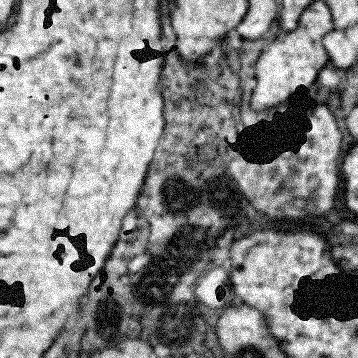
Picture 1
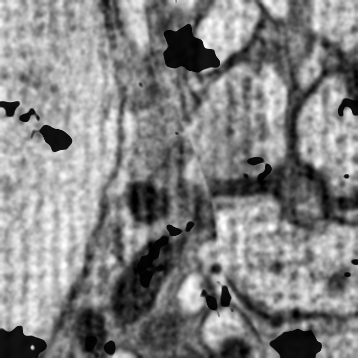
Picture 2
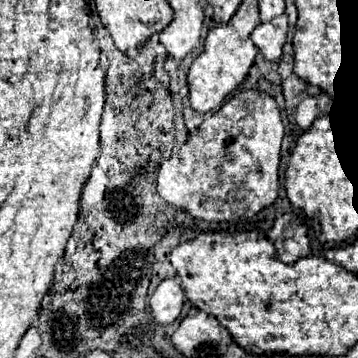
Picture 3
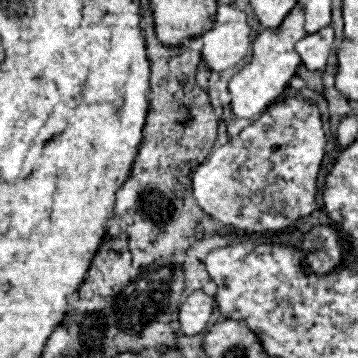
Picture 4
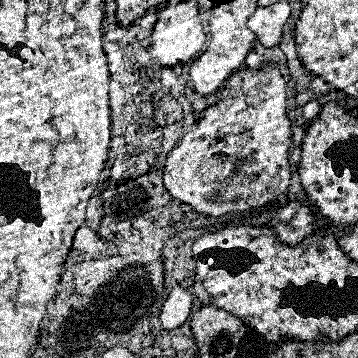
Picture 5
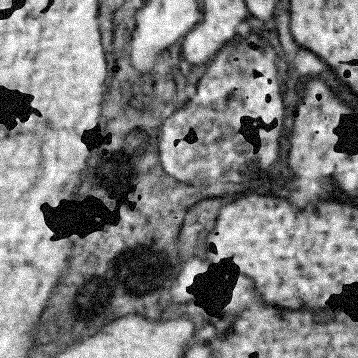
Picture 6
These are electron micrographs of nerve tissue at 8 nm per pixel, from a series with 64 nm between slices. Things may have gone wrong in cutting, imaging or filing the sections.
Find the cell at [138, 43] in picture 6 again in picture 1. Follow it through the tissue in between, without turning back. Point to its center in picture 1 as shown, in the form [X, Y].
[262, 6]

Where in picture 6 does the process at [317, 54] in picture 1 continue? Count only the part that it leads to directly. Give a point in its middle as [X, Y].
[223, 9]

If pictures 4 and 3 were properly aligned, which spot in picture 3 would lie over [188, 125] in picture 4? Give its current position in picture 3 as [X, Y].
[146, 119]

